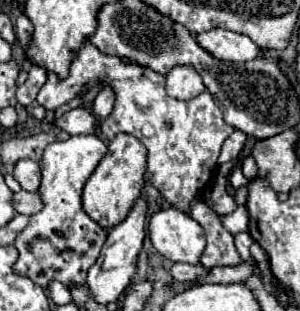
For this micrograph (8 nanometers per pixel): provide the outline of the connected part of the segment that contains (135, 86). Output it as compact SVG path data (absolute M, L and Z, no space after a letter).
M86 43L76 51L66 79L60 81L58 75L48 71L48 79L38 93L38 103L46 109L58 109L60 105L78 97L82 91L102 83L114 89L116 101L114 111L104 121L104 129L100 131L100 135L104 135L108 141L114 139L118 133L128 133L136 137L148 151L146 179L176 209L190 213L190 201L204 195L218 165L220 147L234 131L222 119L222 111L214 103L212 95L204 91L190 101L178 101L166 93L166 79L162 75L136 63L124 63L120 61L120 57L104 55L92 43Z

